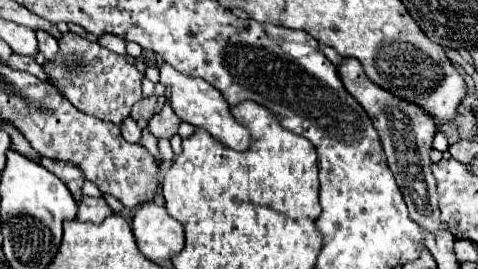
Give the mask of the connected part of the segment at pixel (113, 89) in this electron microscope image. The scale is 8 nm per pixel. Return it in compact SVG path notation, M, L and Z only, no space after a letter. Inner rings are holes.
M65 33L59 41L59 53L55 61L45 61L43 69L51 85L61 89L65 99L79 111L121 125L129 117L133 105L141 99L141 73L129 65L121 55L87 41L75 33Z

